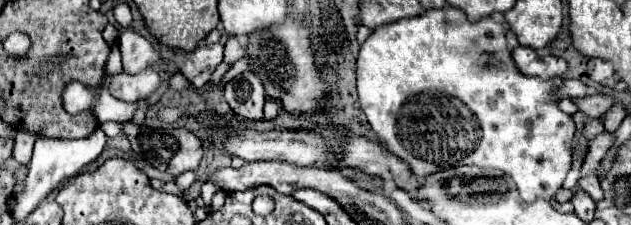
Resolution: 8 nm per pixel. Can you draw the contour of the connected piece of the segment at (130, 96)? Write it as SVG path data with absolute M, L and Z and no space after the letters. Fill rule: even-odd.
M151 68L143 70L141 74L135 74L135 76L121 72L117 76L111 76L109 94L123 102L137 102L137 100L153 94L159 88L159 84L161 84L161 78Z

